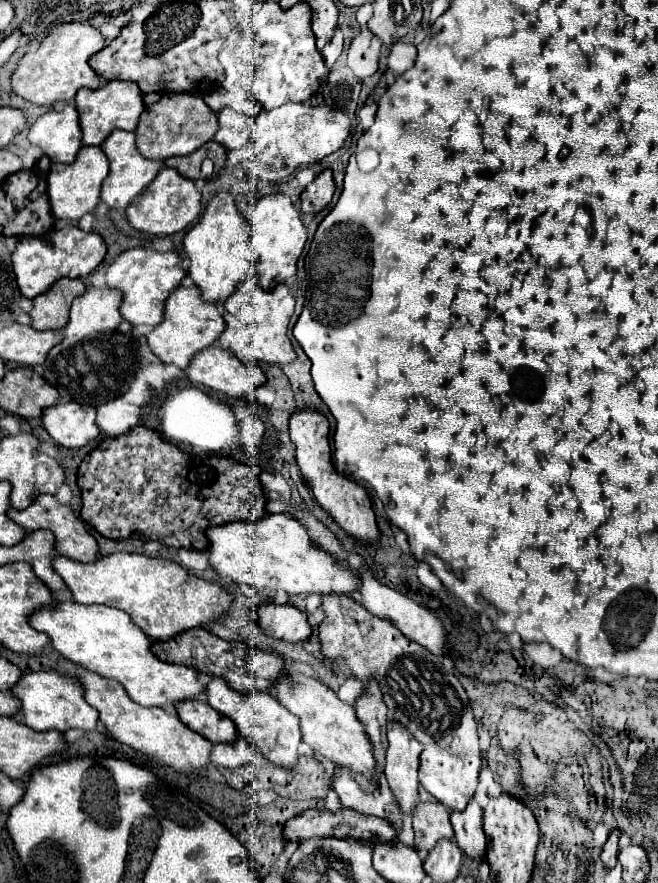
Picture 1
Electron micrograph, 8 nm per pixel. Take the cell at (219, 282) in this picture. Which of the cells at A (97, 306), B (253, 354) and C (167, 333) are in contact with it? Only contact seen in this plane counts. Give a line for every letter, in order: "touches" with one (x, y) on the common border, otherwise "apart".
A: apart
B: touches (237, 285)
C: touches (203, 297)

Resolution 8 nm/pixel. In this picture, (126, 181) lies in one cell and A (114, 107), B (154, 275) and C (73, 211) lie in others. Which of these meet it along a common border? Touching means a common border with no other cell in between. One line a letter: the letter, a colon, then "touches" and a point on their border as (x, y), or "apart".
A: touches (116, 129)
B: apart
C: touches (107, 172)

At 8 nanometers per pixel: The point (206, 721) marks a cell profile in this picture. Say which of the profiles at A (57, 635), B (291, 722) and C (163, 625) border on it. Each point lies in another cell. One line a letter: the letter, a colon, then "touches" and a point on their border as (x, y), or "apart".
A: touches (185, 699)
B: touches (224, 715)
C: apart

